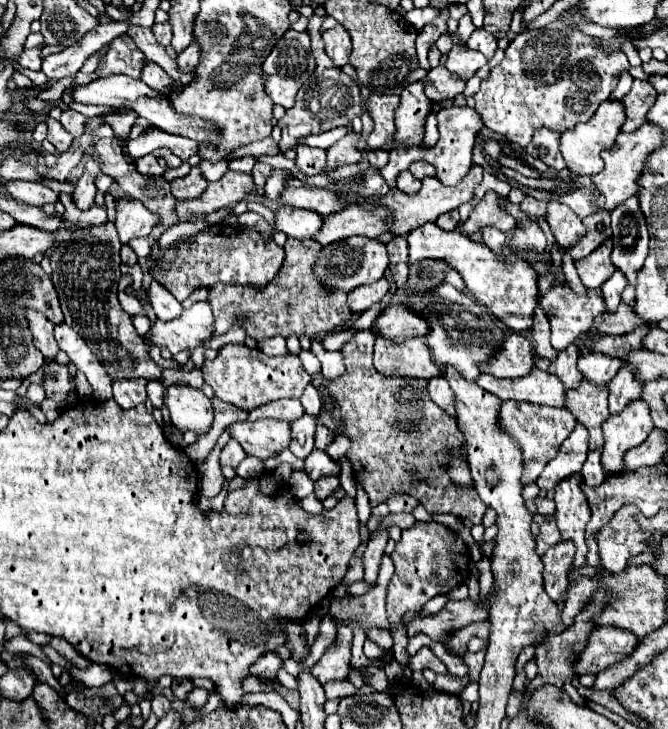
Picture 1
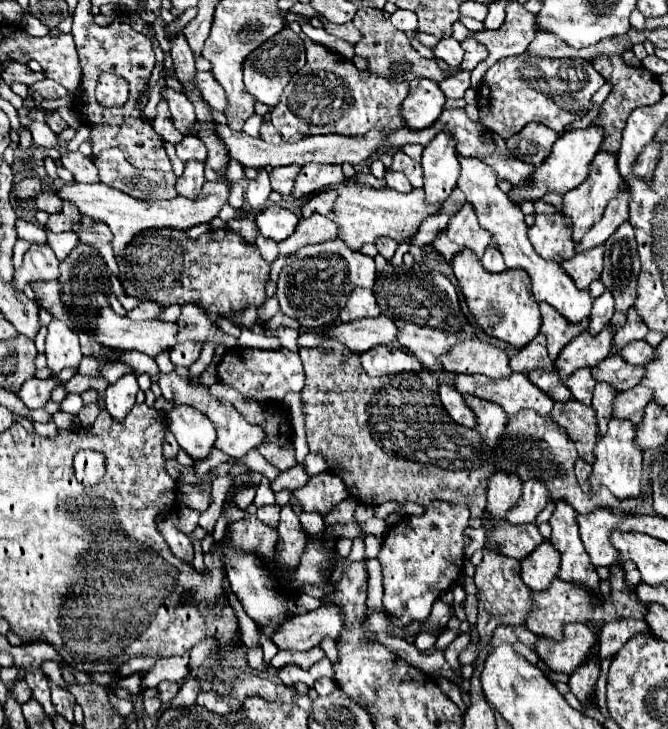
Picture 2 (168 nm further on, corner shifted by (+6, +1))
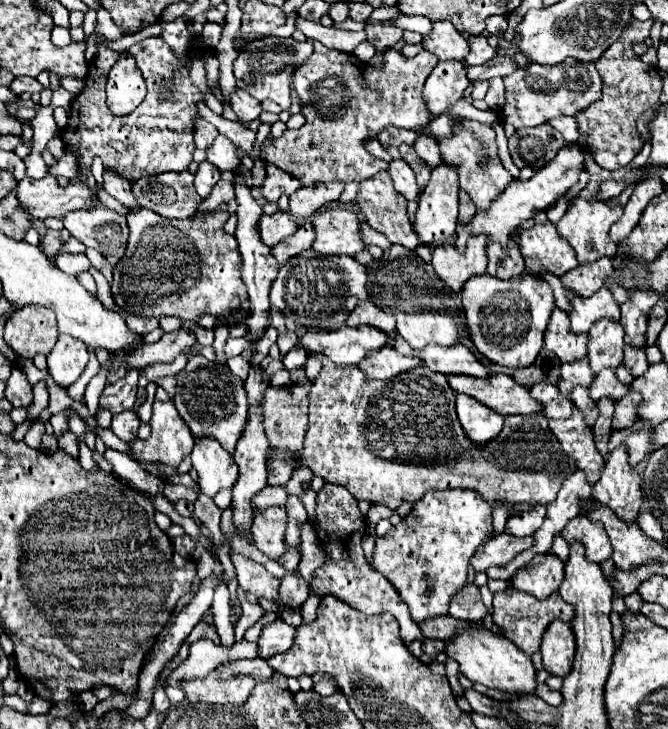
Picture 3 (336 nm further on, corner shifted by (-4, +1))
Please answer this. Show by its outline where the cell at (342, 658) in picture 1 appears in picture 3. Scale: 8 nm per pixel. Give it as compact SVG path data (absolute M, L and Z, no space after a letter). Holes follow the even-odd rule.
M212 671L204 679L182 683L182 691L190 703L244 703L250 695L254 681L248 675L236 675L228 681L218 681L218 675Z

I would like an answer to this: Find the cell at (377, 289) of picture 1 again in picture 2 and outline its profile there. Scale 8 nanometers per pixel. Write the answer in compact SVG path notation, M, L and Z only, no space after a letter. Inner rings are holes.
M358 287L358 291L350 293L350 299L346 303L346 307L340 313L340 319L344 323L354 321L354 319L362 319L362 317L378 317L380 309L374 297L372 289L362 289Z

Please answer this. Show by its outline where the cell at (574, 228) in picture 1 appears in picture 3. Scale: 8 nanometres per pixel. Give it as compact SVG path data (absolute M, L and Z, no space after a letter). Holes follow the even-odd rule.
M552 223L518 231L518 245L526 271L530 275L540 277L540 271L548 271L556 277L562 277L566 271L578 265L572 247L564 243L564 239L556 231L556 225Z

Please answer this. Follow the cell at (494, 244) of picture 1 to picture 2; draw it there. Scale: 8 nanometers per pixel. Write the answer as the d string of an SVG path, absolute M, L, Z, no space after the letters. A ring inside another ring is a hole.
M490 245L490 247L484 251L484 255L482 255L482 265L484 265L484 269L488 269L488 271L492 271L492 273L500 273L500 271L506 269L504 259L502 259L500 251L498 251L494 245Z

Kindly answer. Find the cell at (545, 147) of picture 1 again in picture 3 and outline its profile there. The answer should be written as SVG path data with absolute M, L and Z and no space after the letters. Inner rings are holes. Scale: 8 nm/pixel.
M548 123L538 127L516 129L516 133L508 139L508 151L516 167L544 167L558 149L564 147L564 137Z

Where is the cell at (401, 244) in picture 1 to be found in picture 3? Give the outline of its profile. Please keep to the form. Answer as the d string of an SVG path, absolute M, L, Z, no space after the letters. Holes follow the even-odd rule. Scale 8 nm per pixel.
M360 219L360 221L362 221L362 225L360 225L360 237L364 239L366 245L378 245L380 249L388 249L390 247L390 241L384 235L380 235L378 231L374 231L364 219Z

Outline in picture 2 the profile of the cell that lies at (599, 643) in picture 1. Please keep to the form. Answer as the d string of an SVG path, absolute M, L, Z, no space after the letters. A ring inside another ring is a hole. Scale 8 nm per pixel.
M582 623L566 625L564 631L566 635L560 643L548 637L540 637L536 651L552 671L570 675L592 655L594 647L598 645L598 637L592 627Z

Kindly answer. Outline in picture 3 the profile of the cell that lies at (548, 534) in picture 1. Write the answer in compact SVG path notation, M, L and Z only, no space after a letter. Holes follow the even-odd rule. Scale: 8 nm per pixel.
M500 533L496 537L492 537L484 547L480 547L474 553L474 557L470 559L470 565L478 573L478 571L486 571L492 565L510 563L518 553L532 547L532 543L534 543L532 537L516 539L516 537L508 535L508 533Z

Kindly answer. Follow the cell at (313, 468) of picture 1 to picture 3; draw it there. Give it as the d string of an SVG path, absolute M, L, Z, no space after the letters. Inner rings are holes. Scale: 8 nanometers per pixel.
M264 487L264 491L260 491L256 497L252 497L252 507L258 509L266 509L272 505L284 507L288 495L286 495L286 487Z

